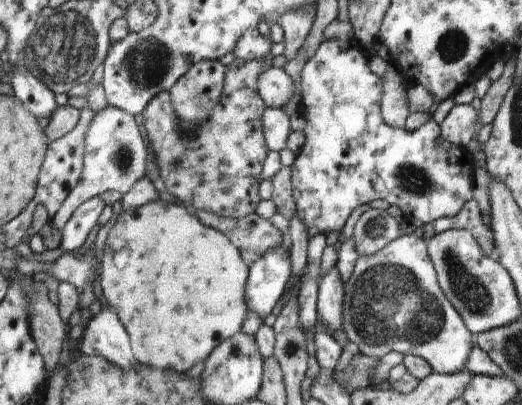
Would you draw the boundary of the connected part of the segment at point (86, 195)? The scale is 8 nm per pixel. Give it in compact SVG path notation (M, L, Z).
M108 105L95 112L87 128L84 146L86 154L84 154L79 181L71 190L67 200L60 206L59 212L52 218L52 227L59 231L64 228L79 204L108 191L116 191L125 195L135 182L146 174L146 158L148 158L146 150L148 148L140 135L134 116L122 109Z

